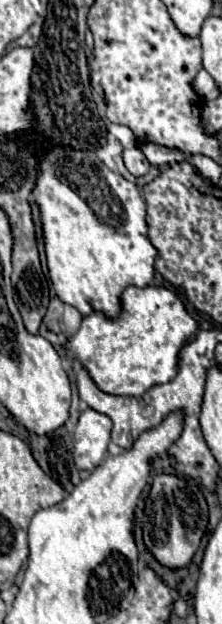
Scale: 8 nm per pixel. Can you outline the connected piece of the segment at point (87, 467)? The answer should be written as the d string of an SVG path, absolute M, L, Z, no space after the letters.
M85 409L73 433L73 459L79 471L93 471L107 455L111 419L95 409Z

